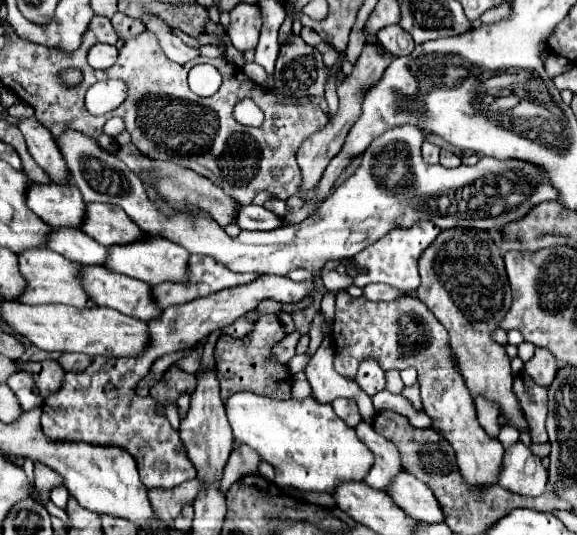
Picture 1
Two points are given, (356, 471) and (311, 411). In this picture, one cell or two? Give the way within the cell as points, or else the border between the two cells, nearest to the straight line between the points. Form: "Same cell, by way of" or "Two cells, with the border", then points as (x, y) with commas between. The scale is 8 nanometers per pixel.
Same cell, by way of (336, 444), (310, 428), (302, 411), (309, 406)

